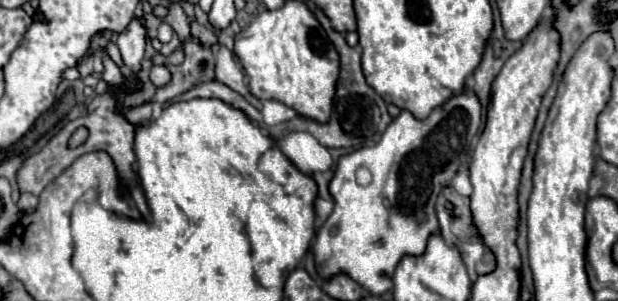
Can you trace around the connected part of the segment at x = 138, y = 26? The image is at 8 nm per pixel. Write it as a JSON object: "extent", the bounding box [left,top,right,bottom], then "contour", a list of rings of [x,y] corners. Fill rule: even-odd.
{"extent":[117,17,147,71],"contour":[[[133,17],[129,27],[117,35],[117,47],[121,51],[123,63],[131,71],[139,71],[147,41],[147,27],[143,17]]]}

